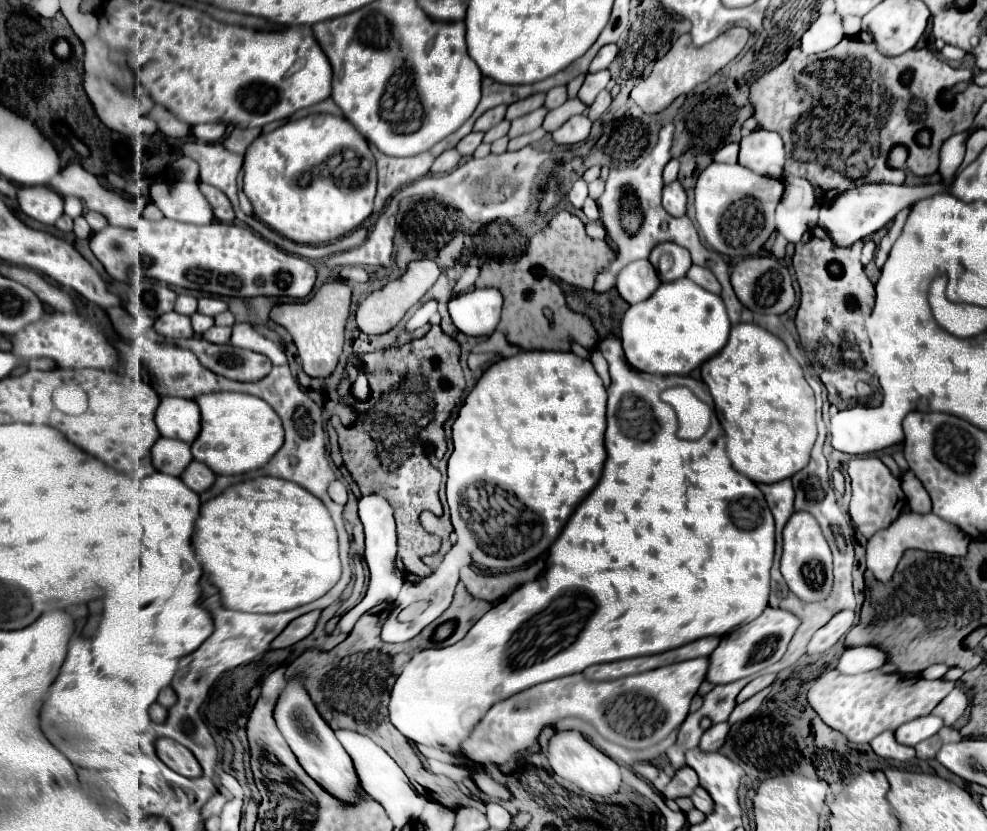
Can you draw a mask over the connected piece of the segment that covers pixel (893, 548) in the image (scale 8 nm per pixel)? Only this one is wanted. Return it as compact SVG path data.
M902 513L886 531L878 531L878 535L874 535L874 539L868 541L866 563L868 563L868 569L872 569L872 573L876 575L876 579L890 581L900 557L908 549L922 549L932 553L944 553L950 557L960 557L966 553L966 547L968 547L968 537L962 533L962 529L954 527L952 523L946 523L932 513L930 515Z

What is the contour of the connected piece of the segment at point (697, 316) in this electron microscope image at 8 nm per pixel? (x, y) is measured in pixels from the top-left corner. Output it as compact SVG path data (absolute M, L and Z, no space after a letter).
M688 277L662 283L652 297L630 305L622 317L622 345L628 363L644 373L688 375L726 345L730 319L720 295L702 289Z

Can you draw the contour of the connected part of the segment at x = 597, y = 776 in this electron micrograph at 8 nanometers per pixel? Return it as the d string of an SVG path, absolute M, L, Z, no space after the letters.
M554 729L554 735L548 741L548 761L550 761L556 775L572 781L574 785L578 785L580 789L584 789L590 795L606 797L606 795L618 793L620 787L622 787L622 769L620 769L620 765L614 759L610 759L606 753L596 749L576 729L568 729L568 731Z

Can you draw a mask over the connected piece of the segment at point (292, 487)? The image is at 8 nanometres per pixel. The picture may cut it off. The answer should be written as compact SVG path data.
M278 477L240 481L202 503L192 535L192 547L202 563L204 575L218 589L226 609L248 613L278 613L294 609L322 597L340 579L338 533L324 503L304 487Z

